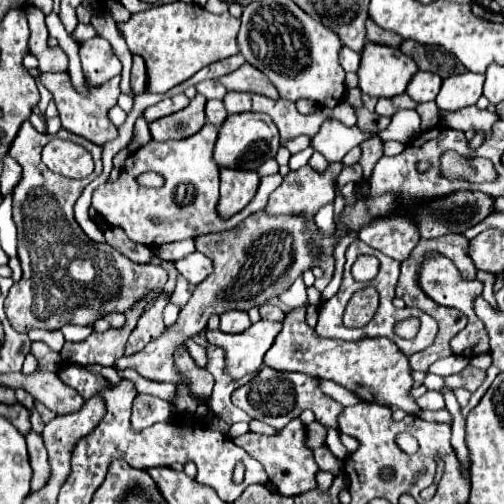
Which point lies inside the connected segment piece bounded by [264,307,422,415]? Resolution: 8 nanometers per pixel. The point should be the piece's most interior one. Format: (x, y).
(374, 370)

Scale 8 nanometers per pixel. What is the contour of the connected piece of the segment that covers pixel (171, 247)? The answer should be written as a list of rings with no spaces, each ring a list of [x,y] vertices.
[[[187,239],[180,241],[180,243],[166,243],[166,245],[160,245],[154,249],[154,253],[164,259],[164,261],[178,261],[182,257],[186,257],[190,251],[194,251],[194,240]]]

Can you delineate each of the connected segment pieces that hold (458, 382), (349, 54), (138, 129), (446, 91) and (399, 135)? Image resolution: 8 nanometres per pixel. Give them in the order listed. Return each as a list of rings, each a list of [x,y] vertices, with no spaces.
[[[468,365],[468,367],[466,367],[466,369],[462,369],[460,373],[450,375],[450,377],[446,379],[446,385],[448,385],[450,389],[464,387],[464,389],[468,389],[468,391],[476,391],[476,389],[482,385],[484,377],[486,377],[486,373],[484,373],[484,371],[474,369],[474,367],[470,367],[470,365]]]
[[[348,47],[340,51],[340,65],[344,71],[358,71],[360,67],[360,55]]]
[[[141,115],[134,125],[134,137],[132,137],[132,141],[128,143],[128,151],[130,151],[130,153],[138,151],[138,149],[144,147],[150,139],[152,139],[152,135],[150,135],[148,123],[143,115]]]
[[[476,73],[452,75],[444,79],[442,89],[436,97],[436,105],[440,111],[458,111],[476,105],[476,101],[482,95],[482,85],[484,85],[484,75]]]
[[[402,109],[392,117],[392,123],[380,131],[380,137],[384,141],[400,141],[404,145],[408,145],[414,137],[418,137],[420,133],[420,115],[416,109]]]

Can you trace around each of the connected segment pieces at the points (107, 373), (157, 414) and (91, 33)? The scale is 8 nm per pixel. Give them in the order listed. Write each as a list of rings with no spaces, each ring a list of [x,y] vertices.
[[[86,365],[85,369],[89,372],[95,373],[95,374],[100,374],[104,376],[105,378],[112,383],[112,385],[120,385],[120,375],[118,375],[118,371],[112,367],[103,367],[101,365]]]
[[[136,395],[136,405],[132,405],[132,427],[136,431],[142,431],[158,421],[170,421],[170,415],[174,415],[174,407],[154,395]]]
[[[79,23],[72,34],[72,38],[78,42],[84,42],[88,39],[91,39],[97,35],[95,29],[91,24]]]

